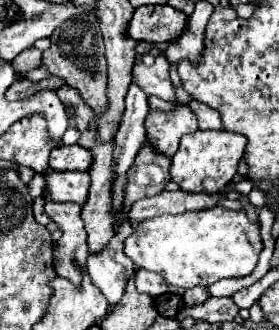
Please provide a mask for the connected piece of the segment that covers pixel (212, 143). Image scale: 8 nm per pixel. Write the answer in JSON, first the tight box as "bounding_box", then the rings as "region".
{"bounding_box":[170,130,246,194],"region":[[[196,130],[194,134],[188,134],[180,138],[178,152],[172,158],[170,176],[172,180],[186,192],[208,192],[214,194],[220,188],[224,188],[236,174],[238,162],[244,154],[246,138],[236,132],[226,130]]]}

